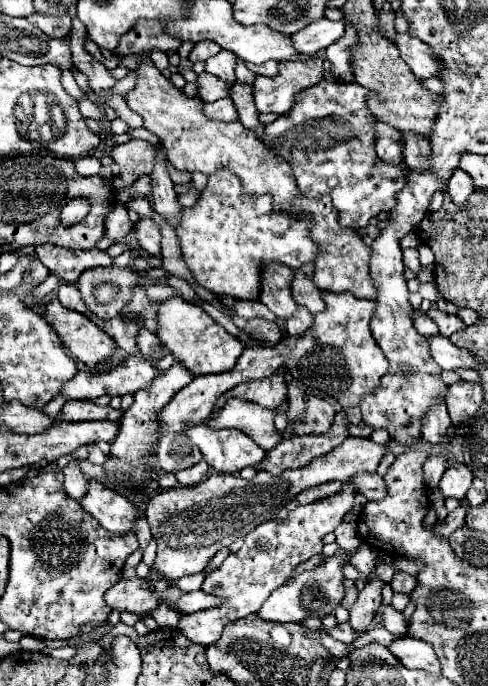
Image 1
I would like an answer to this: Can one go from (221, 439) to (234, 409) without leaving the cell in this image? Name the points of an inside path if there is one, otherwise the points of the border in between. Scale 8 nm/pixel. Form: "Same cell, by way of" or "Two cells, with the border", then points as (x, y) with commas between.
Two cells, with the border (207, 420), (207, 424), (214, 429), (232, 428), (240, 430), (243, 434), (247, 434), (261, 448)

